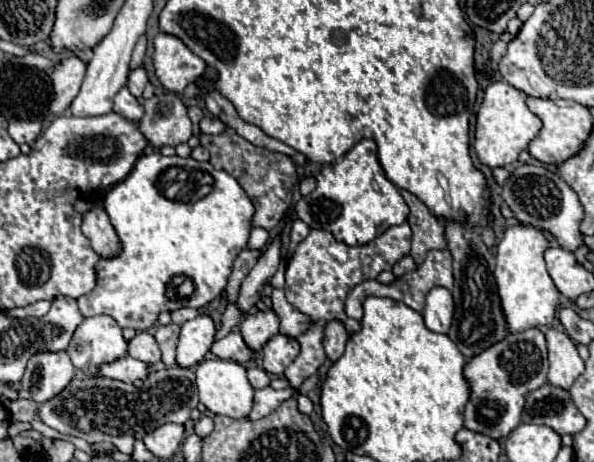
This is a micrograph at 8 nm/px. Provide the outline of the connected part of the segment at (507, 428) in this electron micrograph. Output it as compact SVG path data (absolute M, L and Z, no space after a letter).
M539 328L509 334L505 340L493 344L493 348L485 348L485 352L467 360L463 374L469 384L469 402L465 406L463 426L493 440L509 436L521 422L527 392L545 384L547 368L547 344L545 334Z

